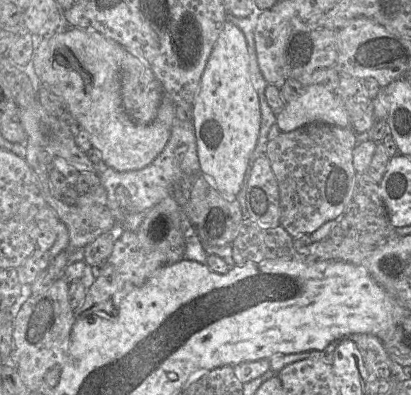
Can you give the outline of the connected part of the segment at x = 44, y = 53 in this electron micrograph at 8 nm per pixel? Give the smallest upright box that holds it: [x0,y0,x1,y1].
[31,28,176,172]

